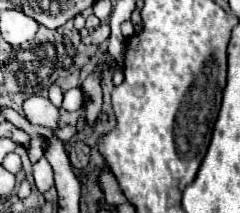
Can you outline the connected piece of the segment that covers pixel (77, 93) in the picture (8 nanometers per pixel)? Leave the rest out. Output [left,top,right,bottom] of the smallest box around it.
[63,86,87,112]

